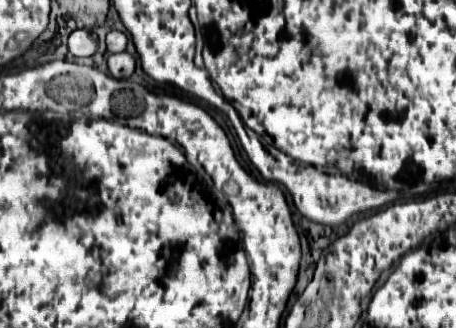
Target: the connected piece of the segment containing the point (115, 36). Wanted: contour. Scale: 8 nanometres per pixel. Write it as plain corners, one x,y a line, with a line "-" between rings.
109,32
107,34
107,50
109,52
123,52
127,46
127,36
123,32

